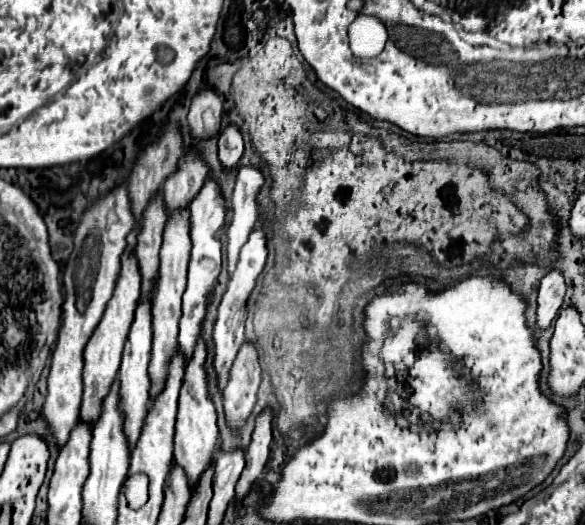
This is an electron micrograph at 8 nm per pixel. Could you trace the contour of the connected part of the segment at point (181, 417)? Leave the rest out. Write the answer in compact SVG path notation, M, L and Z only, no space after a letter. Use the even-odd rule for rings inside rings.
M200 332L192 358L188 360L184 368L180 400L178 400L178 416L176 416L176 434L174 434L174 460L186 470L190 484L196 482L196 478L200 478L204 468L208 468L208 464L212 462L212 454L216 452L216 442L218 442L216 410L214 410L214 402L208 396L208 374L204 370L206 356L208 356L206 342Z

